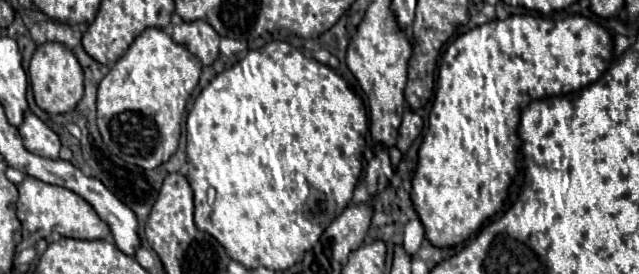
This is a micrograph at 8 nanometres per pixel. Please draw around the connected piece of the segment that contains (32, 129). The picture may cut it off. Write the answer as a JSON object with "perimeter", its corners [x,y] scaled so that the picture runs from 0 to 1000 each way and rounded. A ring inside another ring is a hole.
{"perimeter":[[[50,409],[38,416],[34,453],[28,460],[28,482],[38,511],[38,533],[44,555],[69,577],[91,577],[94,547],[94,511],[85,474],[78,474],[63,431],[56,431]]]}

